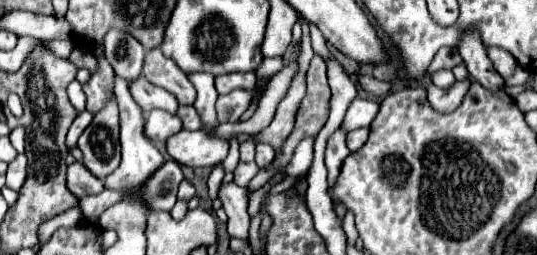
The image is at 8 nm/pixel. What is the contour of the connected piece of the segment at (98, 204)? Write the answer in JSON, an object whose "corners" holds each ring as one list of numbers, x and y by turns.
{"corners":[[103,190,101,194,81,198,81,208,83,208,85,218,97,220,99,214,101,214,103,210,107,210,109,206,113,206,115,202,119,202,119,198,121,198,121,194,117,194,117,192,113,192,113,190]]}

